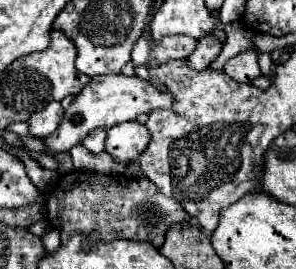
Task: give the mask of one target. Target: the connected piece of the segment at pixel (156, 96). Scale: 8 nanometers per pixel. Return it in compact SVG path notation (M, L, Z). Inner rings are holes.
M125 74L97 76L91 78L91 82L77 94L73 104L65 110L61 128L57 128L53 136L47 136L45 144L53 152L67 152L71 146L81 142L81 136L85 136L85 132L91 132L99 126L111 128L115 124L135 120L139 114L149 114L153 110L173 108L173 102L175 102L173 94L169 94L167 90L159 90L149 80L143 82L139 76L125 76Z

